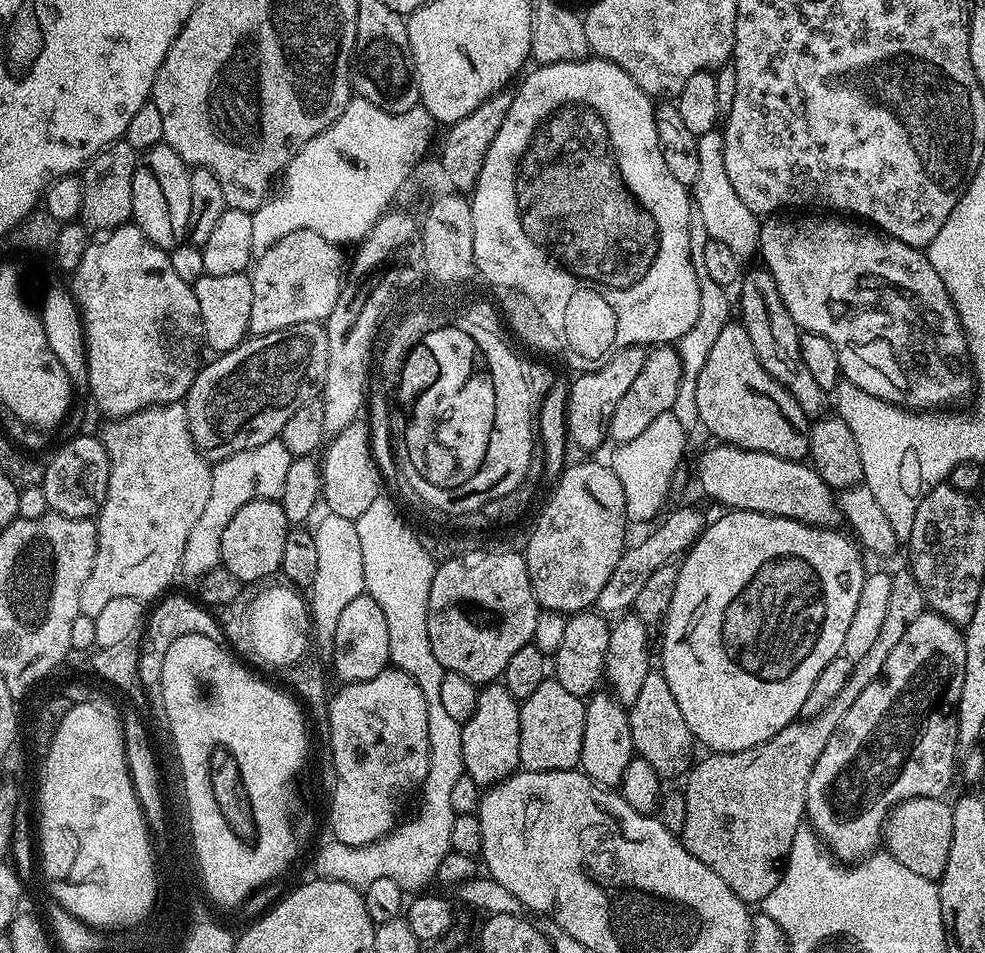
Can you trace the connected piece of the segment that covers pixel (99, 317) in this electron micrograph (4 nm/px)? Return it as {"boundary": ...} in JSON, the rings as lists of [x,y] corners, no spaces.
{"boundary":[[[129,222],[121,228],[115,228],[113,232],[107,233],[103,238],[97,240],[100,240],[97,244],[96,241],[89,243],[86,254],[82,254],[82,262],[78,262],[74,273],[74,279],[76,279],[74,299],[79,305],[83,317],[83,336],[88,355],[91,398],[96,399],[97,406],[105,412],[105,417],[108,418],[129,416],[143,408],[150,408],[154,404],[174,404],[183,401],[184,397],[188,395],[197,372],[202,367],[200,348],[202,349],[204,327],[202,326],[202,310],[198,306],[195,287],[182,282],[182,278],[178,278],[174,266],[170,266],[169,253],[163,248],[154,246],[154,242],[150,242],[146,238],[146,234],[142,234],[142,230],[136,227],[135,223]]]}

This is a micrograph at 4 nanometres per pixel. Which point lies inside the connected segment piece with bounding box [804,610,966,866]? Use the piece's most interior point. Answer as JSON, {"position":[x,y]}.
{"position":[898,741]}

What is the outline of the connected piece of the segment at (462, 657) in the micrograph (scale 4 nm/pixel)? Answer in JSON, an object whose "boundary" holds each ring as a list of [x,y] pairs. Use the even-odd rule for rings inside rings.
{"boundary":[[[500,551],[467,552],[445,560],[437,567],[430,582],[428,637],[434,658],[438,658],[445,672],[462,674],[462,678],[477,686],[499,681],[503,677],[510,657],[517,650],[522,650],[522,646],[532,643],[534,626],[542,610],[530,586],[530,574],[523,555],[519,551]]]}

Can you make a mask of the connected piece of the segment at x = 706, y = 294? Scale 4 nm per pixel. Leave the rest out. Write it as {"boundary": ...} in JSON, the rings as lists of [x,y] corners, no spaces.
{"boundary":[[[693,215],[692,220],[688,223],[688,233],[690,234],[692,265],[696,271],[698,286],[700,287],[698,322],[694,322],[694,326],[690,326],[690,330],[686,330],[686,334],[682,334],[682,338],[677,340],[674,345],[678,358],[682,362],[682,382],[678,386],[678,398],[674,398],[671,412],[674,414],[674,418],[678,418],[678,422],[682,422],[682,426],[686,430],[692,430],[692,428],[699,429],[701,427],[700,415],[698,414],[698,378],[706,367],[706,357],[710,355],[710,349],[714,346],[715,340],[718,339],[718,333],[721,332],[722,326],[726,326],[733,319],[734,304],[733,301],[732,304],[728,301],[729,289],[714,282],[705,269],[703,251],[709,237],[700,215]]]}

